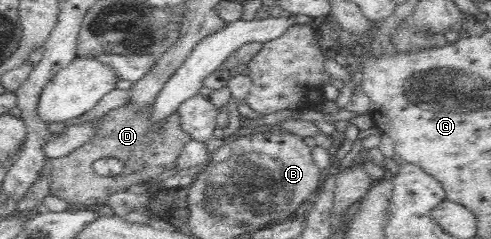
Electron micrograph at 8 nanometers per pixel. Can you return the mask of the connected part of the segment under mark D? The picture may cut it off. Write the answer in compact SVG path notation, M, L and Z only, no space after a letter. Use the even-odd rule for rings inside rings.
M133 103L118 106L103 115L95 136L83 143L81 148L61 158L47 159L40 176L47 175L51 179L51 195L69 204L104 205L111 194L153 181L165 170L173 169L190 137L181 129L178 111L171 115L159 132L154 132L151 110L153 105L140 111L137 111ZM107 157L125 163L121 174L102 177L95 172L94 162Z

